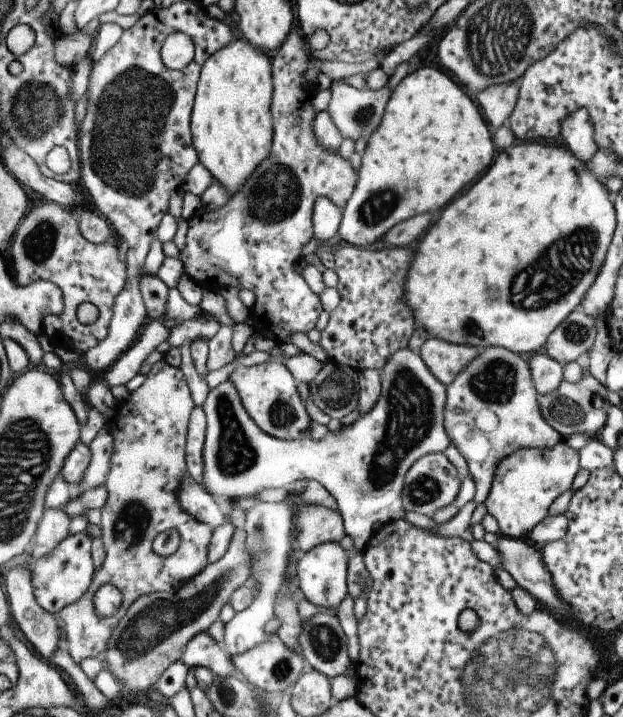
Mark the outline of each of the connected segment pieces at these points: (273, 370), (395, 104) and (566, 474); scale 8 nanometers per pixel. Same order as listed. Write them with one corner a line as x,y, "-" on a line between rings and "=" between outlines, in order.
275,360
253,368
239,364
229,380
237,386
245,410
263,432
281,440
299,440
299,436
303,436
307,430
311,432
313,420
307,412
303,398
299,396
297,376
293,376
293,372
285,364
=
419,68
419,70
411,72
411,74
407,74
401,80
401,84
393,90
393,96
391,96
391,102
387,106
385,118
383,118
379,130
371,136
369,146
365,150
363,164
361,164
361,170
359,170
361,182
357,182
357,194
353,194
353,198
349,198
349,206
345,206
345,214
343,214
343,222
341,222
341,230
339,230
341,240
347,242
347,244
353,244
353,246
359,246
359,248
377,248
377,246
383,246
385,234
389,234
389,230
393,230
401,220
407,220
407,218
411,218
411,216
415,216
419,212
435,212
435,210
443,208
445,204
449,204
455,194
459,194
463,188
467,188
491,164
493,150
495,148
493,148
487,124
481,120
479,110
475,108
475,104
461,92
461,88
447,74
443,74
437,68
=
565,440
557,442
553,448
541,450
525,448
505,456
495,468
491,490
485,498
485,510
489,516
495,518
499,536
511,540
527,538
531,530
535,530
535,526
549,516
551,502
559,494
571,490
577,470
579,470
577,452
571,450
565,444

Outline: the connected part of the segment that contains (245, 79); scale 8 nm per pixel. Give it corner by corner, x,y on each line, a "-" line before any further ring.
229,42
205,62
201,70
201,84
197,90
197,106
193,112
193,140
201,162
211,170
213,178
221,182
229,194
237,194
269,154
273,154
273,64
261,46
251,42

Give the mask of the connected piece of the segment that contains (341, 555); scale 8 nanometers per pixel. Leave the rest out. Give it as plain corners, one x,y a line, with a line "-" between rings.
337,542
321,544
317,546
317,550
303,554
299,562
297,578
305,600
317,604
323,612
337,614
339,604
345,600
345,596
349,596
349,560
351,560
351,554
345,552
343,546

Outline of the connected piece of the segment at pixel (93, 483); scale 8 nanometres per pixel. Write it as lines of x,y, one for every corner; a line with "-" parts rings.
109,428
101,430
99,436
89,444
89,448
93,450
93,466
89,466
89,478
85,478
85,482
79,488
75,488
73,498
87,490
97,490
97,486
105,486
109,478
113,448
115,448
115,438
109,432

